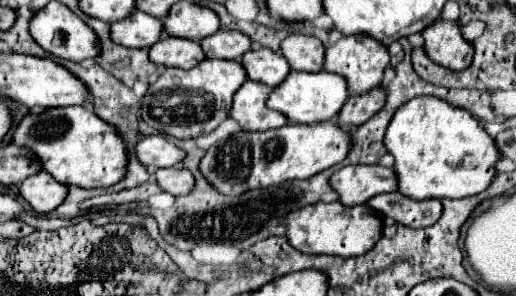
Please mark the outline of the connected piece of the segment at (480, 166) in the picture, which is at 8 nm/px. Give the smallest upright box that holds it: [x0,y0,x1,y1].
[385,97,499,201]

